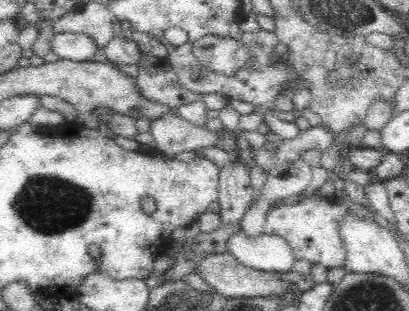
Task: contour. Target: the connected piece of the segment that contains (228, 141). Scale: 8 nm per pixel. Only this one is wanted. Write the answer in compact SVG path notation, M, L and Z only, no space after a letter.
M164 114L150 120L149 133L156 142L155 151L166 158L176 158L182 152L194 152L200 148L216 147L232 157L241 151L235 137L241 132L222 130L215 124L200 127L188 123L176 114Z

